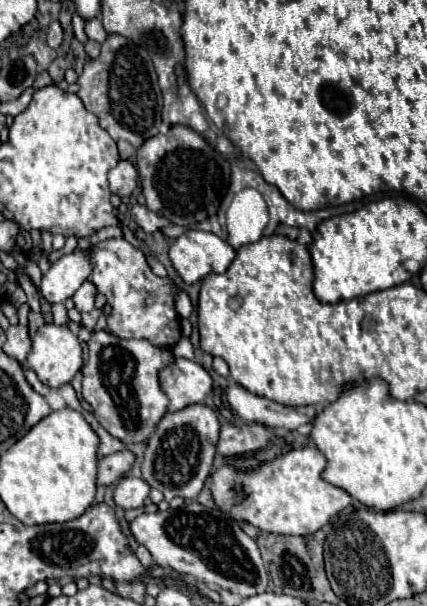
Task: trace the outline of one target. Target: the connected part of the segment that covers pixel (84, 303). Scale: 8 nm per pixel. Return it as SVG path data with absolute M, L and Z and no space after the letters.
M85 281L79 287L79 291L75 293L75 307L79 311L91 311L95 307L95 293L97 293L95 285L89 283L89 281Z

